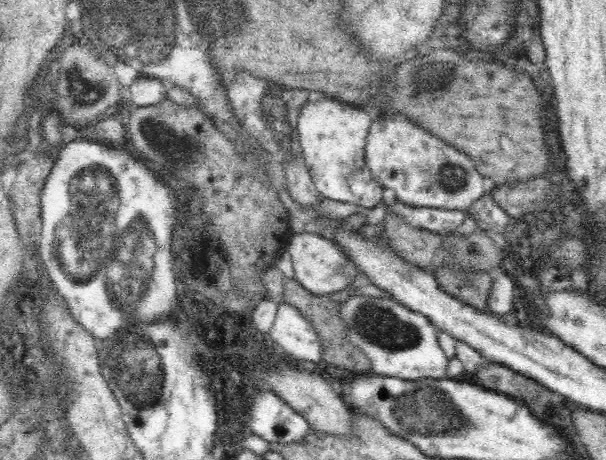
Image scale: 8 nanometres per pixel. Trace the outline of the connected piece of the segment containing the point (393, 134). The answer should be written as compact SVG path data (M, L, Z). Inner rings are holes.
M404 115L380 117L371 123L365 147L366 166L385 189L396 192L398 201L415 209L437 208L468 212L489 183L475 169L469 155L430 135Z

